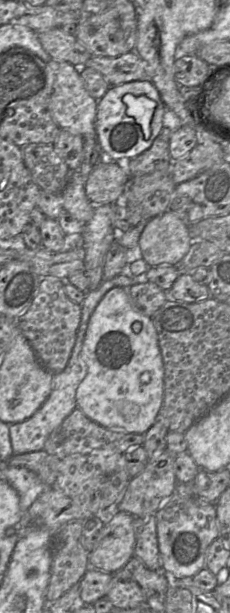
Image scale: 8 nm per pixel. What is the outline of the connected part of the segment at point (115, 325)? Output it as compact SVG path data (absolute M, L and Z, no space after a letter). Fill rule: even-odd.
M113 287L111 290L109 290L101 299L96 309L92 313L83 341L82 356L86 366L86 374L76 390L77 407L89 419L105 428L114 429L118 431L126 431L129 433L145 434L150 429L150 427L156 422L160 409L162 407L164 399L164 364L161 350L159 347L158 333L152 321L152 318L139 313L133 307L129 294L126 292L124 288ZM143 373L149 373L150 375L150 381L146 384L143 384L141 382L141 375Z

